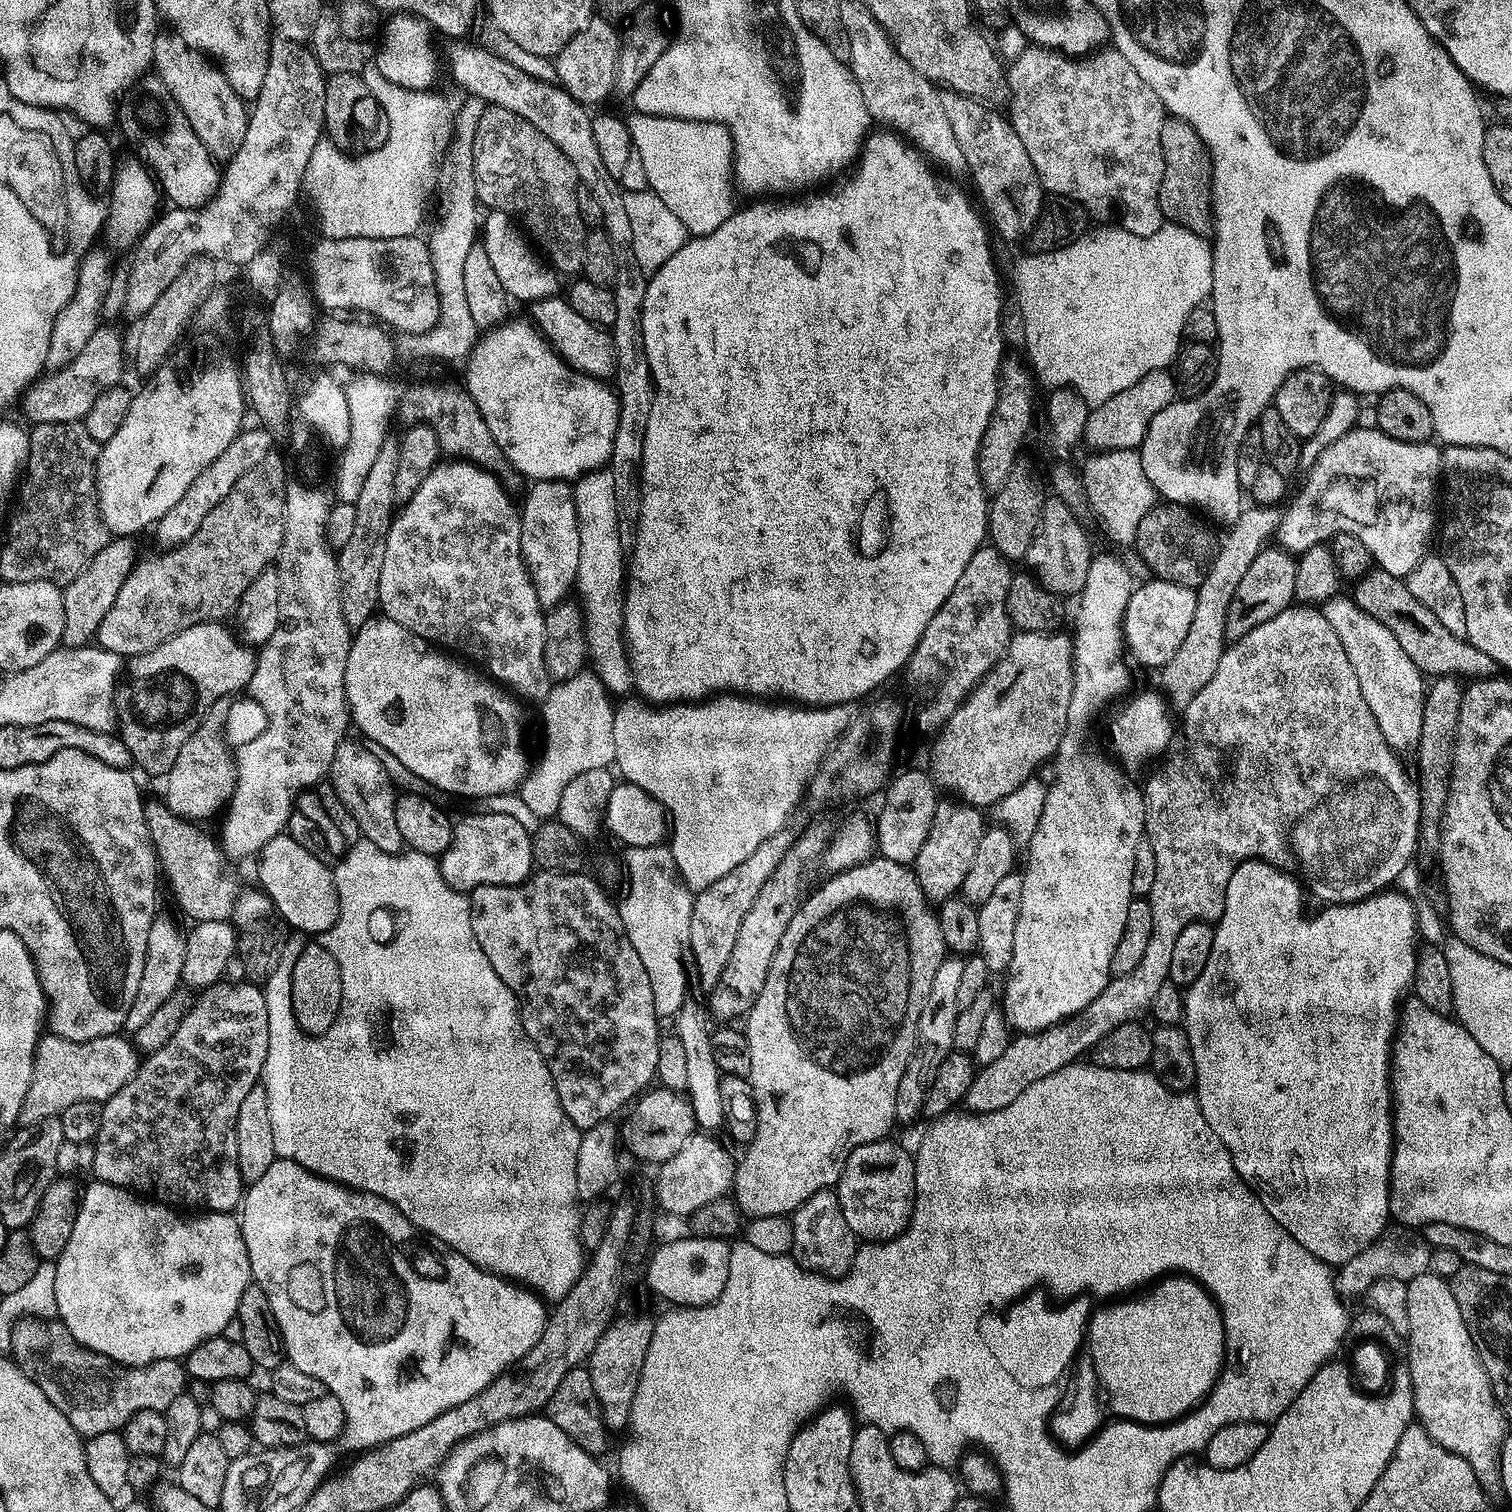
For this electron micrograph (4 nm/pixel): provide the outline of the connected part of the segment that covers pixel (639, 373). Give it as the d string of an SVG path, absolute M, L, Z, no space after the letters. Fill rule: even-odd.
M452 42L448 48L448 68L452 76L465 88L468 96L477 96L484 100L485 105L505 108L514 114L518 114L530 126L538 126L566 158L570 158L570 166L578 174L581 185L594 194L595 200L602 209L604 219L602 230L610 238L614 246L614 258L618 262L618 274L612 284L614 294L614 322L610 329L612 341L614 342L614 354L616 355L616 375L614 377L614 390L620 398L620 409L618 410L618 430L614 430L614 450L610 461L610 471L614 474L614 507L618 509L618 534L625 546L631 545L636 538L636 527L638 518L642 514L642 502L644 501L644 489L640 487L640 467L642 466L642 446L646 442L646 422L650 422L650 406L652 405L652 371L646 358L644 339L642 338L642 302L646 298L646 286L648 285L649 273L645 272L642 266L638 266L638 258L634 258L632 249L632 235L630 234L630 218L626 215L626 202L624 201L624 189L621 188L619 179L606 170L602 158L598 154L598 146L594 143L594 130L592 129L592 116L585 105L575 100L569 92L565 92L559 83L539 80L525 72L519 72L509 60L503 55L487 52L476 44L464 44L468 42Z

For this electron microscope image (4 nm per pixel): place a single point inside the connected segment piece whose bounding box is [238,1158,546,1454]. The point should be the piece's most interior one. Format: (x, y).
(400, 1328)

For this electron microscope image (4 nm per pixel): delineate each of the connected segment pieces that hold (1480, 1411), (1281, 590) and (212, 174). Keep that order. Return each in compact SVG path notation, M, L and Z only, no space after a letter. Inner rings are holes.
M1426 1271L1418 1278L1407 1281L1406 1314L1410 1314L1408 1343L1408 1368L1406 1374L1412 1380L1412 1407L1415 1419L1446 1450L1458 1454L1474 1470L1477 1482L1485 1490L1495 1489L1500 1475L1500 1451L1504 1437L1509 1435L1510 1424L1504 1418L1504 1411L1492 1392L1492 1383L1482 1366L1482 1358L1462 1322L1458 1302L1454 1302L1451 1283L1445 1277Z
M1268 546L1258 554L1258 558L1254 558L1254 562L1250 562L1250 570L1246 570L1242 582L1238 582L1238 590L1226 610L1225 641L1246 638L1250 630L1262 626L1262 622L1270 622L1270 618L1290 607L1296 600L1296 561L1295 555L1279 547Z
M148 74L132 85L119 105L118 124L119 120L125 136L140 154L139 159L151 169L163 195L167 199L169 196L175 207L202 208L211 202L220 189L221 169L159 76Z

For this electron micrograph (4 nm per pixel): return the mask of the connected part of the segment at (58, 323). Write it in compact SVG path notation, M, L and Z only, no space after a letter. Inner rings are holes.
M97 250L88 251L80 261L77 272L77 286L66 306L54 318L54 326L50 330L50 346L46 350L45 369L65 368L90 342L90 338L101 327L100 311L104 308L104 299L108 296L108 256Z

